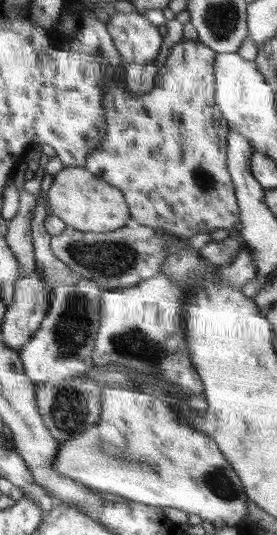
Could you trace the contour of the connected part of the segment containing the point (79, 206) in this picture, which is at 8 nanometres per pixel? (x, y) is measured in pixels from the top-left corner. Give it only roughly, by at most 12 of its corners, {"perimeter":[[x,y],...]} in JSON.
{"perimeter":[[66,167],[48,191],[52,215],[82,232],[130,218],[122,191],[84,167]]}

